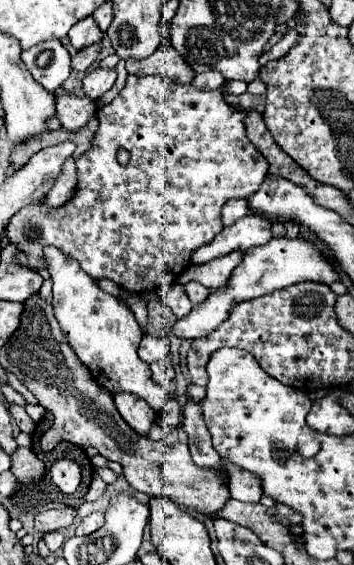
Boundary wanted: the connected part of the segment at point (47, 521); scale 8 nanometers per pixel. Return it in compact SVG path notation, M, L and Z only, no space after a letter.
M61 508L61 510L45 510L35 516L35 532L47 534L59 528L69 526L75 520L75 508Z

